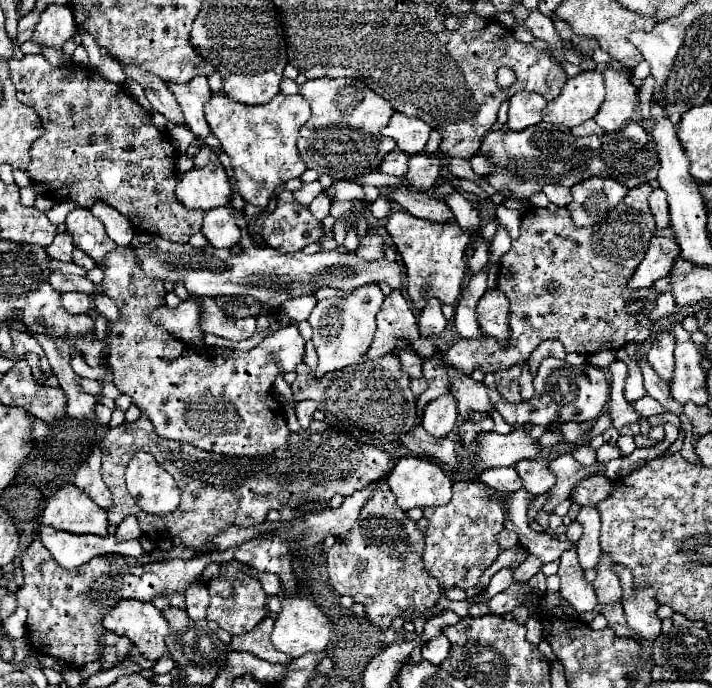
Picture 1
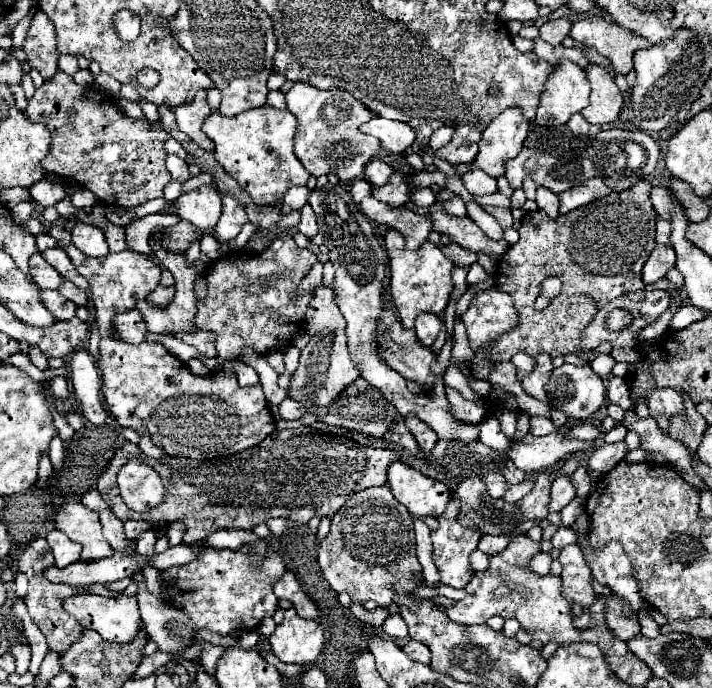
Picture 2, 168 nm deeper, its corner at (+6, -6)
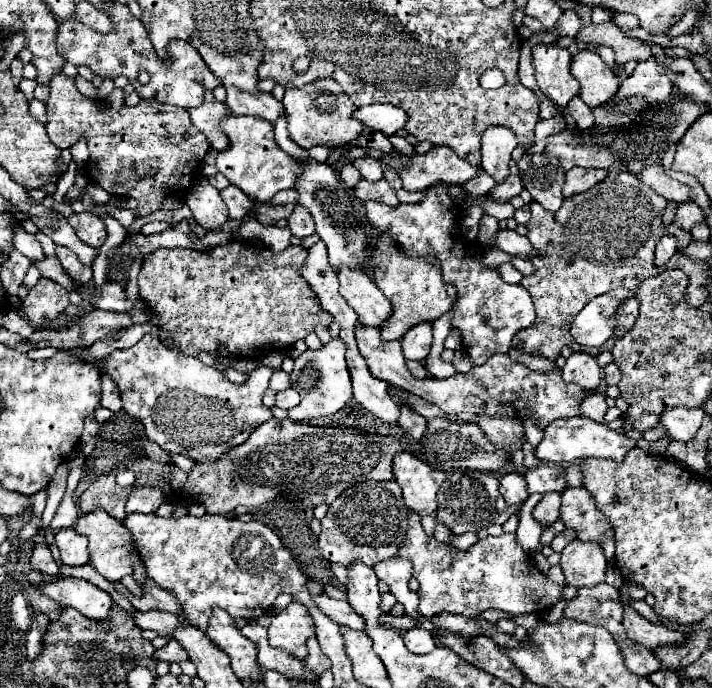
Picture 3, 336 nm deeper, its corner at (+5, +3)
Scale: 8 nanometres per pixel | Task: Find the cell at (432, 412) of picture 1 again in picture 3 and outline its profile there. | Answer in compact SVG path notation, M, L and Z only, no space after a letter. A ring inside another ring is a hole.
M401 404L401 414L399 414L399 426L407 432L407 434L411 434L415 440L421 440L421 436L423 436L423 432L425 432L425 428L427 428L427 420L423 418L423 416L419 416L417 412L413 412L409 406L405 406L405 404Z

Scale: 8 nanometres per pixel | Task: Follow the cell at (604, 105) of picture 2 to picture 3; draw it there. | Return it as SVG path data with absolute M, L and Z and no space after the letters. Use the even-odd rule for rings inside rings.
M581 50L571 58L571 74L581 84L579 96L591 108L605 104L619 88L619 80L613 70L591 50Z

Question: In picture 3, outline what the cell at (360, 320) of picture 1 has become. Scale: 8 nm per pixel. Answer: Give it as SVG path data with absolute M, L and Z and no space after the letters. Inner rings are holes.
M333 338L329 344L321 346L319 350L307 350L303 352L297 360L295 360L295 368L291 372L291 388L299 390L299 392L309 392L309 390L325 390L329 394L329 408L331 408L331 416L335 412L339 412L353 396L351 392L351 376L345 364L345 344L341 342L341 338Z

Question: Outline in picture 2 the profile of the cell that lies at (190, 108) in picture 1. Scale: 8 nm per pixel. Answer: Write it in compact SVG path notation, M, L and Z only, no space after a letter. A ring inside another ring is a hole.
M200 89L194 97L194 101L186 103L186 105L176 105L174 109L174 115L176 115L176 121L178 121L178 129L184 131L192 141L196 141L202 149L208 149L212 151L214 149L214 143L202 133L202 121L204 117L210 113L210 107L208 107L208 101L206 101L206 91Z

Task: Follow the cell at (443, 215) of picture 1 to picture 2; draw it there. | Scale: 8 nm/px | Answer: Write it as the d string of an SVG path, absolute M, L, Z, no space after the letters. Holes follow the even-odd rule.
M440 201L430 207L428 217L432 221L434 231L448 235L460 247L466 247L470 251L484 251L486 255L490 255L494 259L502 257L504 251L508 249L508 243L504 239L502 241L488 239L470 217L454 217L454 215L446 213L444 203L440 203Z

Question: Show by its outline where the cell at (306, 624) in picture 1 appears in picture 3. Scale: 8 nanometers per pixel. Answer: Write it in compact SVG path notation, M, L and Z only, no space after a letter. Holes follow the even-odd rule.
M291 602L283 612L279 612L269 626L269 642L275 648L293 652L297 658L307 656L307 638L315 636L315 624L307 608L299 602Z

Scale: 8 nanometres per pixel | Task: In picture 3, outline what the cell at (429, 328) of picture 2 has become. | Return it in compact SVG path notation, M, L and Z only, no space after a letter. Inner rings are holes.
M423 322L423 324L413 326L401 338L401 346L407 360L425 360L431 348L431 324Z

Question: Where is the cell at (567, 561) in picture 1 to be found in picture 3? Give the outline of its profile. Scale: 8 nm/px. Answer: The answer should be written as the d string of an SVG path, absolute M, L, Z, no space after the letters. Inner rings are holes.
M573 540L561 552L561 570L569 586L595 586L605 580L607 560L597 542Z

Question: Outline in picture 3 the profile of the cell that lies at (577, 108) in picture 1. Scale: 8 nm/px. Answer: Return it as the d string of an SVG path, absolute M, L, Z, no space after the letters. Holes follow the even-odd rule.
M537 44L533 46L533 68L541 92L553 100L559 108L579 94L579 82L571 76L571 54L567 48L557 44Z

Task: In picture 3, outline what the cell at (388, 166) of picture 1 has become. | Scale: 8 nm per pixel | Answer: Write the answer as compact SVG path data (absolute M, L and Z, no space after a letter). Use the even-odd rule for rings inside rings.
M363 156L363 158L355 160L353 166L359 170L359 174L361 174L365 180L375 182L375 180L381 180L381 178L383 178L383 166L381 166L381 162L375 160L375 158Z

